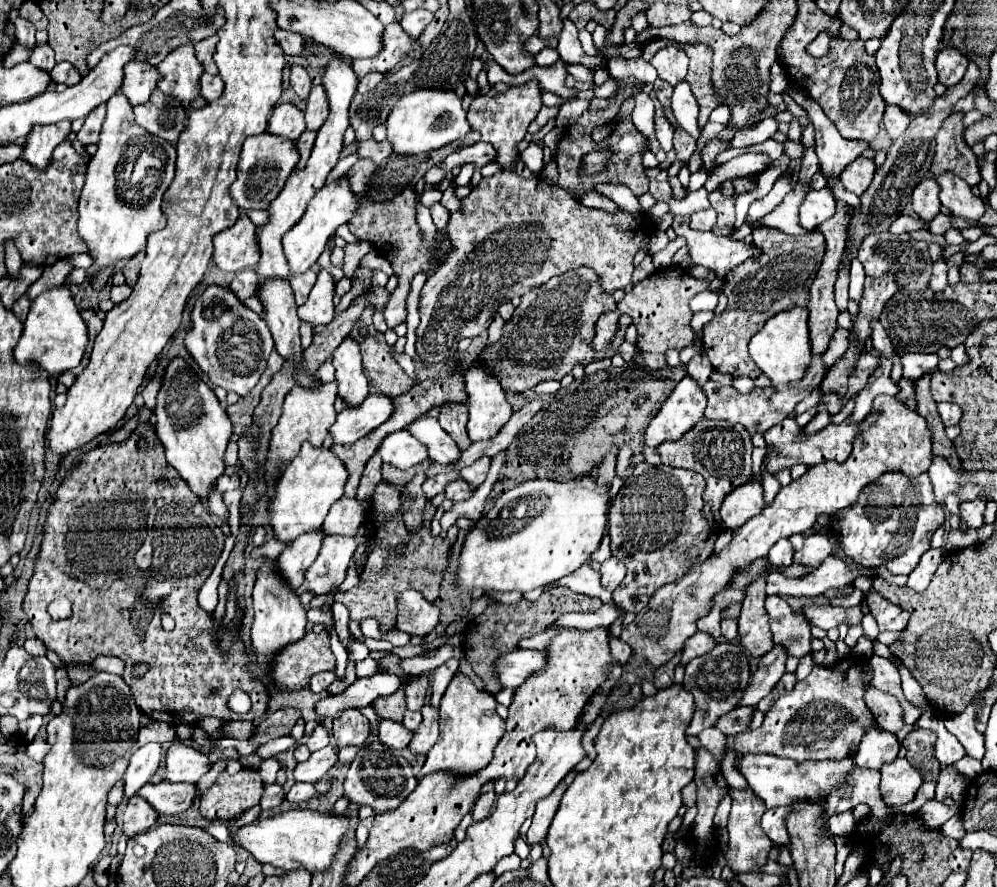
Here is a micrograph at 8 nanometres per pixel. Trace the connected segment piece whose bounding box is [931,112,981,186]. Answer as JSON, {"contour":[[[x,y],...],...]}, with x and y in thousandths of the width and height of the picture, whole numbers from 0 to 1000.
{"contour":[[[966,126],[954,129],[938,156],[940,165],[938,165],[938,178],[934,185],[934,196],[940,198],[952,192],[962,201],[966,201],[972,210],[978,210],[984,203],[980,176],[968,160],[966,149],[968,149]]]}

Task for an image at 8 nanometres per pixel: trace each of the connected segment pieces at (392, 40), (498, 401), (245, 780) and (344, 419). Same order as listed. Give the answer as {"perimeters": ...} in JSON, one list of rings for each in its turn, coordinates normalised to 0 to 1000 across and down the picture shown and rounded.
{"perimeters":[[[[390,27],[386,29],[386,43],[384,43],[384,56],[376,65],[370,68],[354,68],[354,79],[358,86],[366,86],[372,79],[394,79],[412,56],[416,54],[414,43],[406,38],[406,34],[400,27]]],[[[476,404],[470,408],[470,413],[466,415],[466,437],[468,437],[468,458],[470,458],[470,476],[468,476],[468,487],[470,494],[474,498],[478,496],[486,496],[496,492],[505,478],[511,474],[513,469],[513,458],[509,453],[507,440],[503,435],[503,431],[498,428],[498,424],[494,424],[488,415],[488,410],[482,404]]],[[[254,868],[252,873],[250,870],[244,870],[242,875],[220,875],[216,886],[212,886],[204,897],[202,897],[202,918],[204,922],[208,924],[236,924],[240,922],[246,913],[254,911],[256,906],[260,906],[264,897],[264,882],[260,877],[260,870]]],[[[370,444],[362,458],[346,460],[338,467],[336,478],[330,483],[334,501],[352,501],[370,489],[382,476],[386,476],[394,464],[392,449],[384,444]]]]}

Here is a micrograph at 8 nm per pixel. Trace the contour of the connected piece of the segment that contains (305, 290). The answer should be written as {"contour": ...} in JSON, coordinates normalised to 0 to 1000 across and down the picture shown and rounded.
{"contour":[[[308,304],[308,307],[304,307],[304,309],[294,309],[294,311],[290,313],[292,325],[294,325],[294,329],[296,329],[296,343],[298,343],[298,345],[302,345],[302,343],[306,340],[306,336],[310,334],[310,327],[314,325],[316,313],[318,313],[318,309],[316,309],[314,304]]]}

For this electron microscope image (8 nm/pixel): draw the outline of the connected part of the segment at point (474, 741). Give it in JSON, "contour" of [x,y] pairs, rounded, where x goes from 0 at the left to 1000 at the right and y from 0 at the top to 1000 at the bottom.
{"contour":[[[462,758],[450,769],[440,798],[440,834],[428,848],[424,873],[452,868],[456,873],[474,873],[490,861],[501,832],[507,825],[507,814],[496,803],[496,787],[488,778],[480,778],[474,767]]]}

